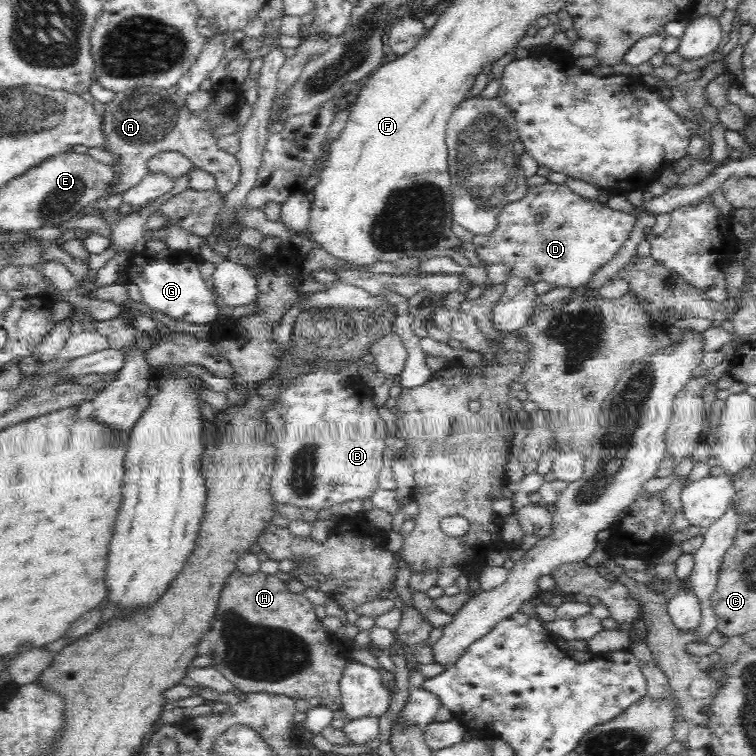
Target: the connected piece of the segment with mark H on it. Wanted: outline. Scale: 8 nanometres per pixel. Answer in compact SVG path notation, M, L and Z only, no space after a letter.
M236 570L227 578L210 630L204 633L204 640L209 642L211 648L212 666L242 693L282 694L298 700L320 697L329 710L342 710L339 680L346 667L346 660L334 654L328 633L314 611L314 605L303 594L290 593L276 576L261 571L245 576Z

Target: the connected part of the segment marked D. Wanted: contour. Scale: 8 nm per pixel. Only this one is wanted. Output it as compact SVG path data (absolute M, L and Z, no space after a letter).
M547 182L542 185L528 186L526 194L520 200L512 201L502 209L502 212L499 213L497 227L489 235L476 235L472 242L476 244L476 250L478 250L477 256L481 259L482 264L500 264L501 262L512 268L511 276L529 278L534 283L544 280L544 282L548 282L554 288L566 288L566 286L570 286L573 289L586 285L604 264L612 260L612 257L618 252L622 244L626 242L635 222L636 218L630 214L626 214L626 212L616 212L616 210L612 210L608 205L605 206L599 201L586 201L579 194L572 192L566 184L559 185Z

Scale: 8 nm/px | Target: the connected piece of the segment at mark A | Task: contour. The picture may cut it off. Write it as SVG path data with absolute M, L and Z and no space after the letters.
M228 79L211 87L211 93L209 104L193 113L186 107L184 98L168 89L146 86L116 92L112 100L104 104L104 144L101 147L115 159L115 164L110 166L114 181L100 198L88 206L99 208L111 196L122 196L129 188L135 187L148 172L147 160L166 151L179 152L189 158L194 167L214 176L217 180L215 190L223 195L228 194L240 180L240 161L217 145L222 135L216 129L237 113L238 104L244 97L240 88Z

